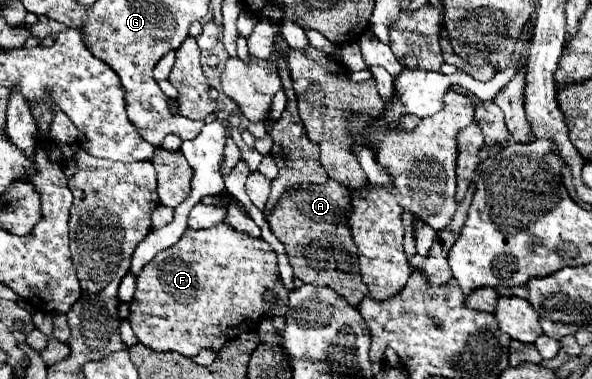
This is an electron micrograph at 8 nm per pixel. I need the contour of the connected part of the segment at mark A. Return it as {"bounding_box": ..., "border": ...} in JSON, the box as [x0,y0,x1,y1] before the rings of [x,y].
{"bounding_box":[268,180,366,306],"border":[[[328,180],[326,184],[320,184],[320,186],[300,184],[282,194],[276,208],[268,216],[268,224],[270,224],[270,230],[274,232],[274,236],[284,244],[296,278],[300,278],[304,284],[314,284],[314,286],[328,284],[344,300],[348,300],[348,304],[358,306],[360,300],[364,300],[364,296],[366,296],[366,284],[360,278],[356,244],[352,240],[352,234],[348,232],[348,208],[352,208],[352,200],[348,200],[348,188],[344,188],[336,180]]]}

